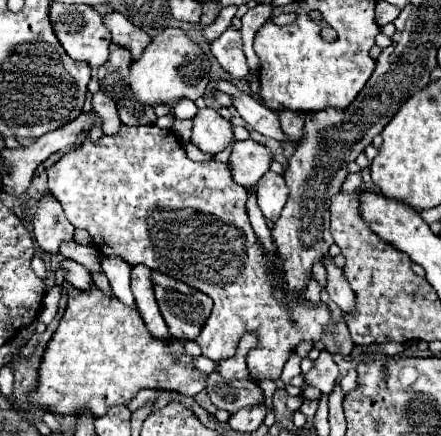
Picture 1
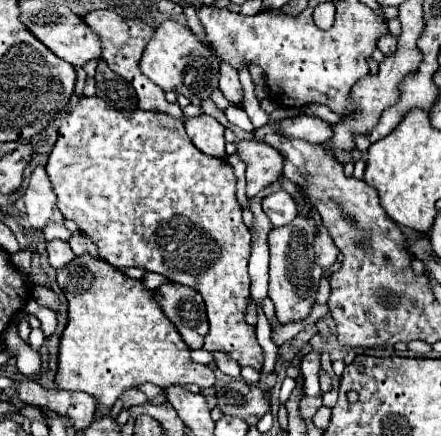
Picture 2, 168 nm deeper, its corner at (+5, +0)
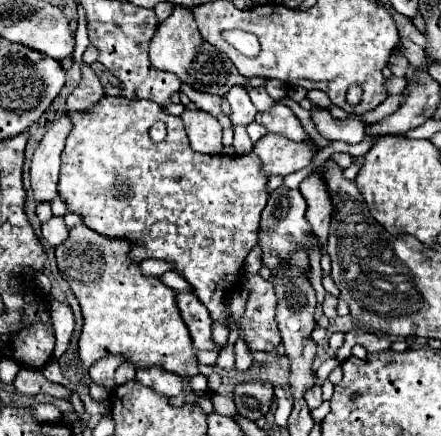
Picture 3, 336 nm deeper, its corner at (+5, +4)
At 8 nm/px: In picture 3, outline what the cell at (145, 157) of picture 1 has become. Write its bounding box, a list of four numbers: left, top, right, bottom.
[58,97,270,323]

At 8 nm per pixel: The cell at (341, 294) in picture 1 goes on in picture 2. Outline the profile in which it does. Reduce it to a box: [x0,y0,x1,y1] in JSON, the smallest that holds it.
[314,225,338,277]

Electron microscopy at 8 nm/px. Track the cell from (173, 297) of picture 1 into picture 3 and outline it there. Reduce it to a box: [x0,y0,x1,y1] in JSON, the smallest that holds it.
[178,293,218,351]

